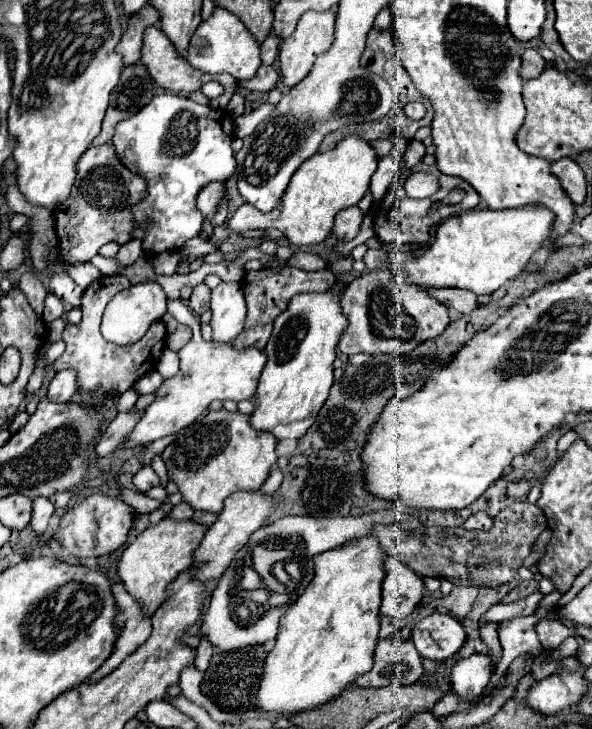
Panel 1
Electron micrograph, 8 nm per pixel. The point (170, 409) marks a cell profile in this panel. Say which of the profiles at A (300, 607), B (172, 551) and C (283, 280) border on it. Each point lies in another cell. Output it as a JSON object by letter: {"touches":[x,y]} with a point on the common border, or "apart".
{"A":"apart","B":"apart","C":{"touches":[246,345]}}

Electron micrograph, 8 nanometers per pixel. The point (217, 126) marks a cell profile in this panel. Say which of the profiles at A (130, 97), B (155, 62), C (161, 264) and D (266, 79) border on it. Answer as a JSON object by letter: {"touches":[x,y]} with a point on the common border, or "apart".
{"A":{"touches":[130,117]},"B":{"touches":[175,93]},"C":{"touches":[165,251]},"D":"apart"}

